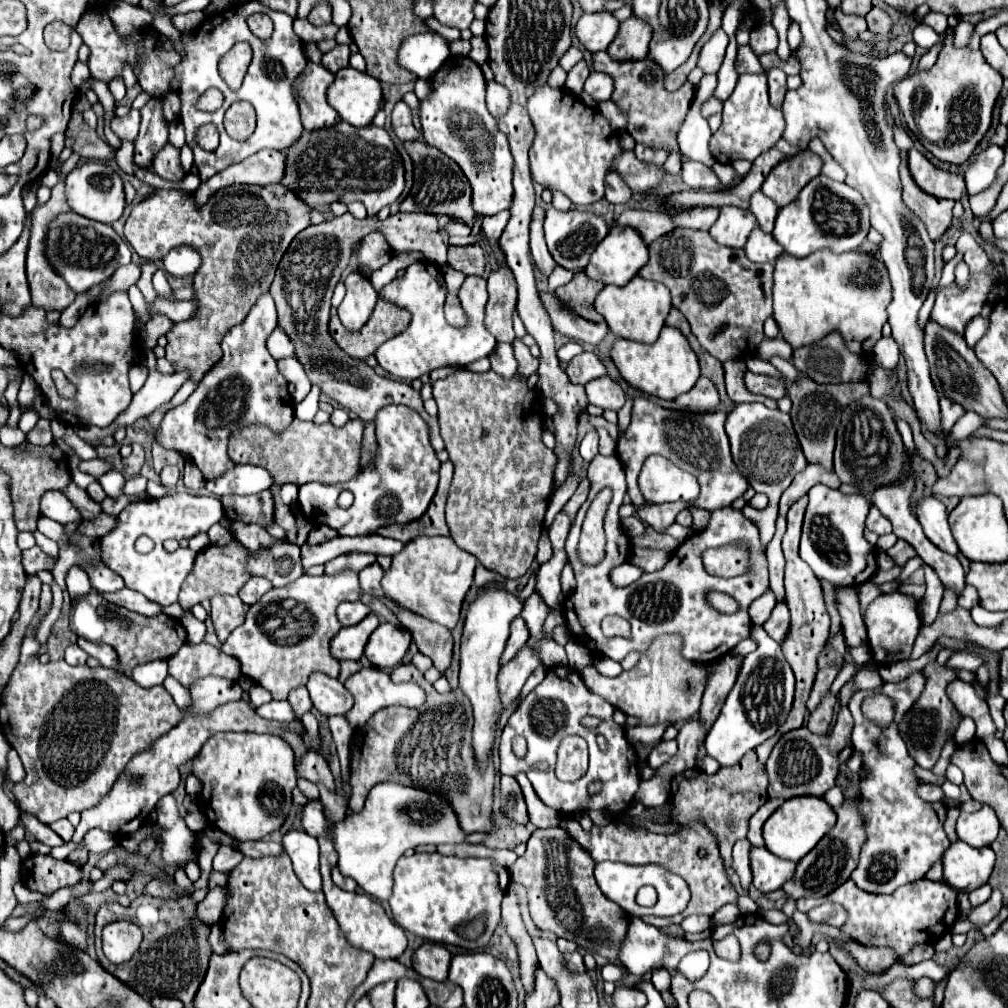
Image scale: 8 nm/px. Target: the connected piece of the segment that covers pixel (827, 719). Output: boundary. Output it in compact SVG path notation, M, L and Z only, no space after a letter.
M827 692L823 698L821 698L821 704L809 714L809 720L807 720L807 728L815 734L825 734L829 730L829 724L831 724L831 718L833 718L833 704L837 704L839 698L837 694L833 692Z

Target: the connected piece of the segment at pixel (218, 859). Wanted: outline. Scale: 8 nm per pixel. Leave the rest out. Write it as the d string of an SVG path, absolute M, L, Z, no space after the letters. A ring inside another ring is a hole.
M221 846L219 852L213 858L213 870L217 872L231 872L239 862L243 860L243 854L231 846Z

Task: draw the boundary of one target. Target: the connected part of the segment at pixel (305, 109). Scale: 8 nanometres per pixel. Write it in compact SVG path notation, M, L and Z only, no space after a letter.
M309 62L299 76L295 87L305 132L329 128L341 122L341 116L327 102L327 88L333 84L333 80L335 74L331 74L323 64L313 62Z

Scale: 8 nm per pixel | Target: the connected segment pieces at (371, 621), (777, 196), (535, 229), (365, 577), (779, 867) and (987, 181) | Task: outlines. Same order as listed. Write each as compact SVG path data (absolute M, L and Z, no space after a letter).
M371 612L357 626L341 628L337 636L331 640L331 654L337 660L359 660L363 656L369 636L377 626L379 626L379 618Z
M801 150L789 160L773 166L773 172L769 172L769 176L765 178L761 192L769 196L777 206L785 206L797 198L799 190L809 180L821 174L821 166L823 160L815 152Z
M535 206L531 216L531 256L533 256L533 262L541 268L541 272L549 276L555 266L555 260L549 256L549 250L543 238L543 216L545 216L545 208Z
M375 562L369 568L363 568L359 572L359 582L361 582L361 590L373 598L385 598L385 592L381 588L381 580L383 580L383 570L381 566Z
M765 846L751 848L751 870L753 886L761 892L779 890L795 872L795 862L777 858Z
M995 144L989 146L985 152L977 154L977 158L971 160L969 170L965 172L969 196L979 194L985 188L989 188L995 182L997 170L1001 164L1003 164L1003 148L999 148Z

